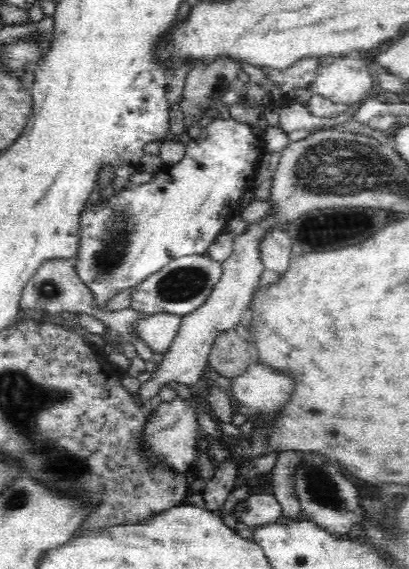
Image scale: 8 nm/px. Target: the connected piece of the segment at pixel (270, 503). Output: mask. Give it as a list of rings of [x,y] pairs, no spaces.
[[[269,492],[249,495],[246,499],[240,500],[232,513],[240,523],[254,528],[276,522],[278,517],[283,515],[283,507],[272,492]]]

